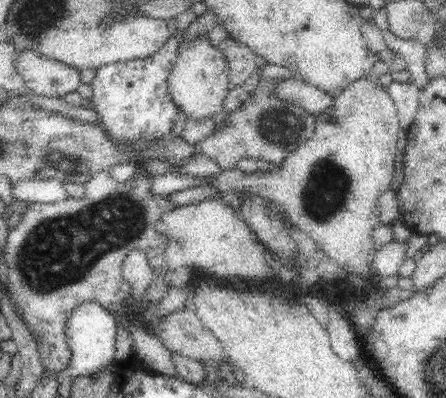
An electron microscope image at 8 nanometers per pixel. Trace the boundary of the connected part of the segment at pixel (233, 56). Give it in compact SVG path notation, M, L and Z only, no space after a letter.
M230 36L219 45L229 65L229 80L232 87L243 86L243 83L258 68L255 64L255 52L245 43L239 43Z

